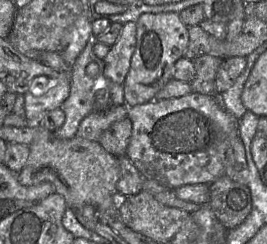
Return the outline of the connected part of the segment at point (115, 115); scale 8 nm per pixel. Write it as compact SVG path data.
M125 104L113 105L104 111L92 111L81 121L75 136L98 141L101 134L113 123L128 117L128 107Z

